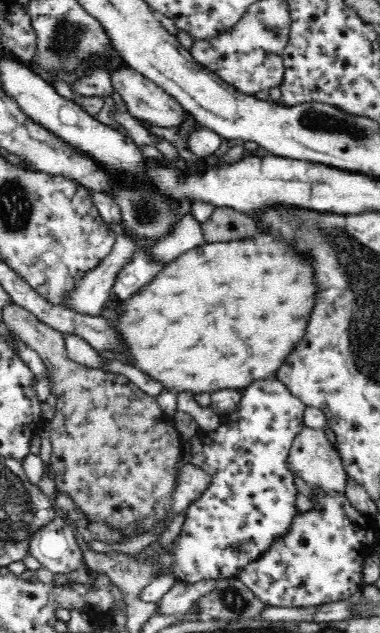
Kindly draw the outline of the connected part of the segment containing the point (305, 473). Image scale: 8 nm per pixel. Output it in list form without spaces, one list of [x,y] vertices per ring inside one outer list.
[[[305,426],[295,437],[287,455],[286,464],[289,473],[293,474],[295,479],[299,478],[315,490],[331,496],[345,496],[347,493],[348,473],[344,470],[338,449],[329,441],[323,429]]]

